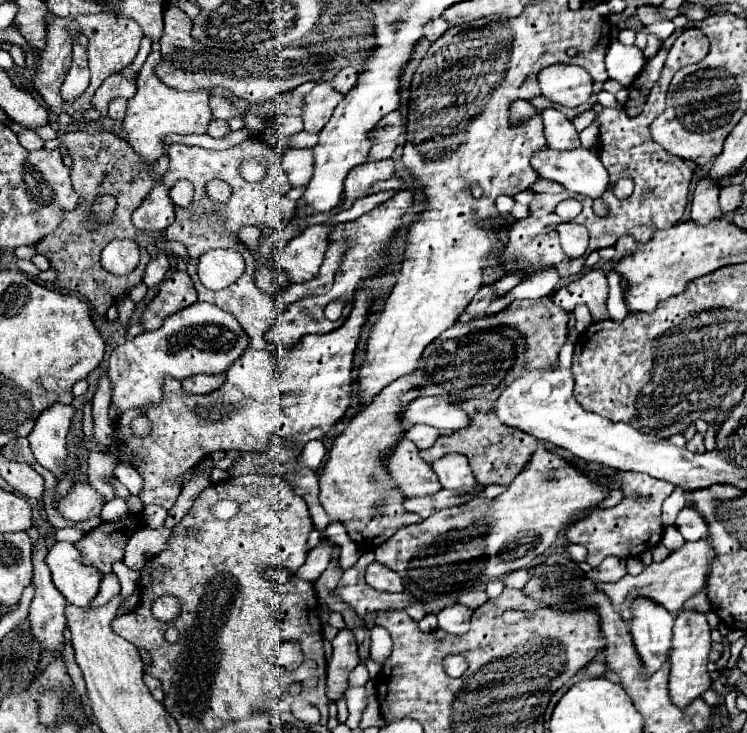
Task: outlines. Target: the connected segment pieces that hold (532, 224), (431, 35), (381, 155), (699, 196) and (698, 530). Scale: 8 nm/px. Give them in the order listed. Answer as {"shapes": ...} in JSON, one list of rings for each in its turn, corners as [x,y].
{"shapes":[[[[565,190],[560,194],[536,194],[536,198],[530,202],[530,216],[524,218],[524,220],[516,220],[514,226],[510,226],[510,236],[508,236],[508,246],[502,248],[500,252],[500,268],[506,270],[506,274],[516,274],[516,272],[522,272],[522,280],[526,276],[532,276],[540,270],[550,270],[554,268],[558,272],[560,278],[566,278],[566,276],[574,276],[582,270],[584,266],[584,256],[582,258],[568,258],[560,246],[560,240],[558,240],[558,232],[554,230],[546,230],[546,226],[558,222],[558,216],[554,212],[556,204],[560,200],[574,198],[574,194]]],[[[438,18],[438,20],[434,20],[434,22],[428,22],[428,24],[426,24],[426,38],[428,38],[430,42],[434,42],[434,40],[438,40],[446,30],[448,30],[448,24],[446,24],[444,18]]],[[[385,142],[374,144],[372,146],[372,150],[370,150],[370,156],[377,160],[390,158],[397,146],[397,142]]],[[[702,178],[696,184],[694,196],[692,196],[692,206],[690,206],[690,216],[696,224],[710,224],[712,220],[724,218],[724,212],[718,206],[718,188],[712,186],[710,178]]],[[[682,508],[678,518],[676,518],[676,528],[678,532],[684,536],[684,540],[702,540],[708,536],[708,526],[704,522],[704,518],[698,514],[696,508]]]]}

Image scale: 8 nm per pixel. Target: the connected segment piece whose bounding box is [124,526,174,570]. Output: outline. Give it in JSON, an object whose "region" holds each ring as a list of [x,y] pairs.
{"region":[[[142,526],[128,542],[126,554],[124,554],[124,564],[132,570],[142,570],[144,564],[158,556],[160,550],[166,548],[166,542],[170,540],[170,534],[174,534],[172,528],[160,528],[152,530],[148,526]]]}

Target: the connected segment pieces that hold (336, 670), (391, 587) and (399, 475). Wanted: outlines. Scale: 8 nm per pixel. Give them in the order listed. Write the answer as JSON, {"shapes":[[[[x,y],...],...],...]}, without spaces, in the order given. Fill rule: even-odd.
{"shapes":[[[[340,630],[332,640],[334,654],[328,662],[328,680],[326,680],[326,696],[330,702],[338,702],[344,692],[350,688],[348,674],[360,664],[356,638],[350,630]]],[[[372,562],[366,570],[366,582],[376,588],[376,590],[382,590],[382,592],[404,592],[404,582],[402,578],[388,570],[386,566],[378,564],[378,562]]],[[[402,438],[386,456],[386,468],[406,498],[430,496],[442,490],[432,466],[420,458],[420,450],[408,438]]]]}

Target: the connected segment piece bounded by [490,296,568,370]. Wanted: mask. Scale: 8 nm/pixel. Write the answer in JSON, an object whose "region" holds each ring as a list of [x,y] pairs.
{"region":[[[548,296],[542,298],[540,304],[526,304],[524,302],[514,302],[508,310],[496,314],[496,316],[490,316],[492,320],[498,320],[516,330],[520,330],[524,336],[526,336],[526,342],[528,342],[528,352],[526,352],[526,370],[538,370],[538,368],[546,368],[546,366],[552,366],[552,362],[558,360],[558,352],[560,348],[564,346],[566,342],[566,324],[568,324],[568,314],[558,308]]]}

